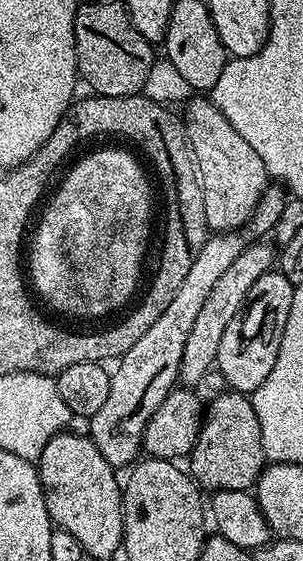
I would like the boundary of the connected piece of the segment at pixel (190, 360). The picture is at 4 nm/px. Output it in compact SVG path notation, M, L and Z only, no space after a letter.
M260 239L252 241L251 244L244 247L241 255L237 255L237 259L233 259L233 267L229 267L225 272L217 278L217 283L213 283L213 288L209 290L209 299L205 299L201 312L197 314L197 320L193 323L193 331L189 331L189 339L185 339L185 351L181 351L181 367L179 368L179 381L184 386L195 387L195 384L206 375L212 372L213 366L219 360L219 348L221 347L221 339L225 336L225 327L229 327L229 323L233 323L233 315L237 315L242 309L245 299L249 295L249 287L253 287L253 283L257 283L257 279L261 279L261 275L272 272L277 265L277 249L270 240Z

